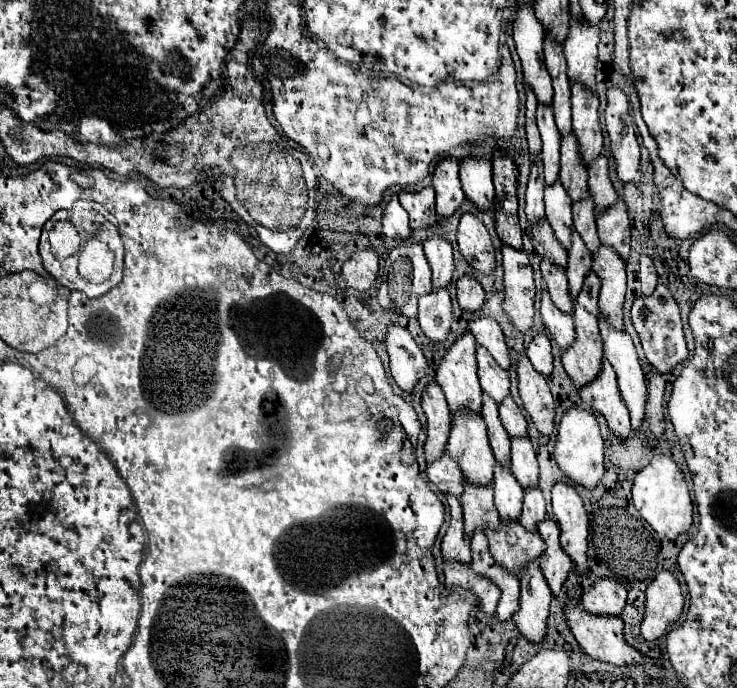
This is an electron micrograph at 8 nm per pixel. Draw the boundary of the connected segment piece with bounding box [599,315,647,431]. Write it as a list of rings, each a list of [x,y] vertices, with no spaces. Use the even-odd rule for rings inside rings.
[[[599,315],[599,327],[603,337],[603,357],[611,363],[617,375],[617,385],[621,389],[621,399],[631,415],[631,429],[639,429],[645,417],[645,401],[647,401],[647,387],[645,375],[639,365],[637,351],[629,333],[615,331],[605,323],[605,317]]]

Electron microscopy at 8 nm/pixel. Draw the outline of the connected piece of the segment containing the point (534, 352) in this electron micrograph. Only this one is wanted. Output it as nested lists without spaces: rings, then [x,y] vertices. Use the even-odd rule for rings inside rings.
[[[539,333],[527,347],[525,355],[529,357],[531,365],[541,373],[541,375],[549,375],[553,371],[553,355],[551,355],[551,341],[545,333]]]

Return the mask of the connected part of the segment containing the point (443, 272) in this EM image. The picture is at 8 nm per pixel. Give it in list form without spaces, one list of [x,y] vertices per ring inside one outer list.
[[[433,237],[423,243],[423,249],[425,249],[425,257],[429,261],[429,267],[433,271],[433,289],[437,291],[441,287],[447,287],[451,283],[453,267],[455,267],[451,243],[441,237]]]

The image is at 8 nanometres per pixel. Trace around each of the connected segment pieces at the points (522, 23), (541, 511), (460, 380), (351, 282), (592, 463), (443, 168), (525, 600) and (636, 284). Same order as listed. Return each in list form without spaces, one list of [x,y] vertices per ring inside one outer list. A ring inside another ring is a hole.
[[[531,5],[519,9],[519,17],[513,25],[513,39],[523,63],[525,83],[531,87],[531,91],[535,91],[539,103],[551,103],[553,99],[551,77],[545,69],[545,57],[541,55],[545,31],[537,21]]]
[[[527,489],[525,491],[525,503],[523,503],[523,515],[519,523],[527,531],[537,531],[537,523],[545,519],[545,499],[539,489]]]
[[[467,331],[465,335],[461,335],[453,347],[447,351],[447,355],[443,357],[443,361],[439,363],[437,367],[437,375],[435,375],[435,381],[437,385],[443,389],[445,393],[445,399],[447,399],[447,405],[449,405],[449,411],[451,411],[451,417],[459,411],[469,411],[469,413],[477,413],[481,415],[481,403],[483,403],[483,391],[481,391],[481,385],[479,385],[479,379],[477,379],[477,361],[475,361],[475,339],[473,335]]]
[[[363,249],[345,261],[343,277],[349,287],[353,287],[357,291],[367,291],[375,283],[377,271],[379,271],[377,251]]]
[[[571,407],[561,423],[557,433],[557,445],[555,445],[555,461],[565,477],[573,481],[573,485],[581,485],[585,489],[595,489],[603,477],[603,439],[599,433],[597,419],[579,407]]]
[[[445,159],[435,167],[433,189],[439,217],[451,217],[459,205],[465,201],[459,183],[459,163],[455,159]]]
[[[533,561],[521,573],[521,609],[513,615],[515,625],[529,643],[541,643],[547,637],[551,593],[539,563]]]
[[[643,255],[639,261],[639,271],[629,271],[629,295],[641,297],[641,295],[651,295],[657,287],[657,273],[653,267],[653,261]]]

